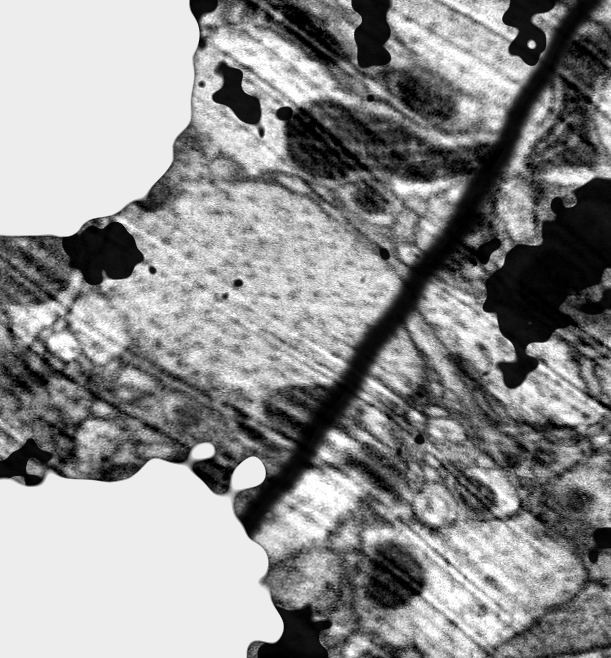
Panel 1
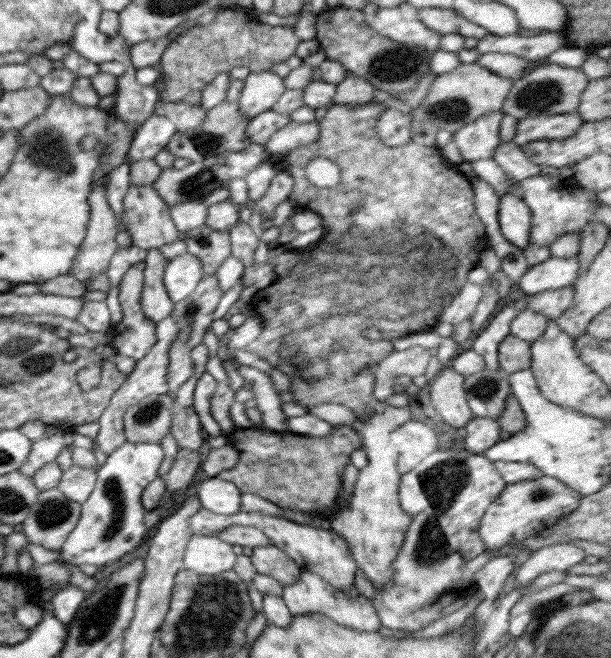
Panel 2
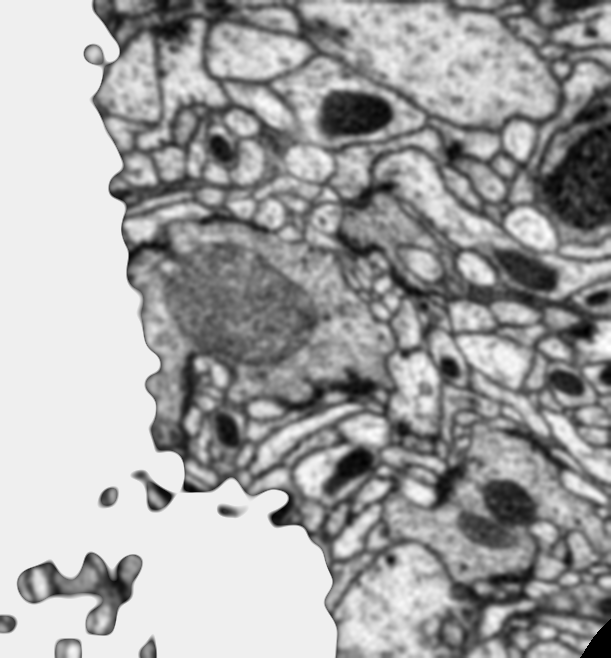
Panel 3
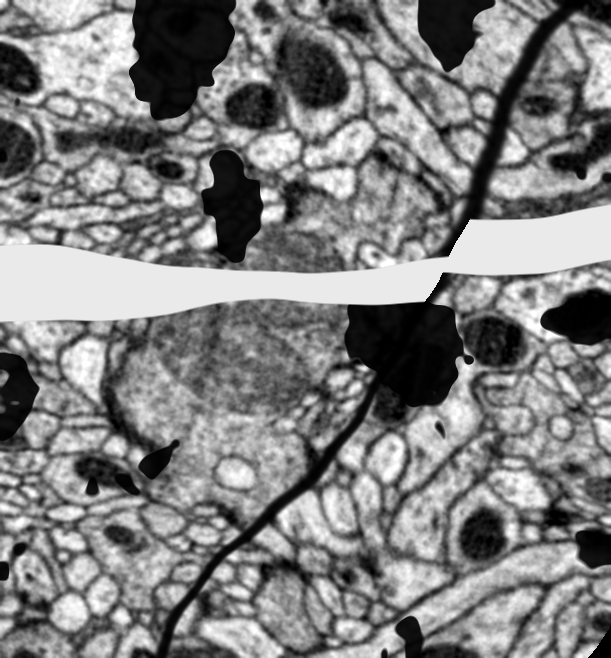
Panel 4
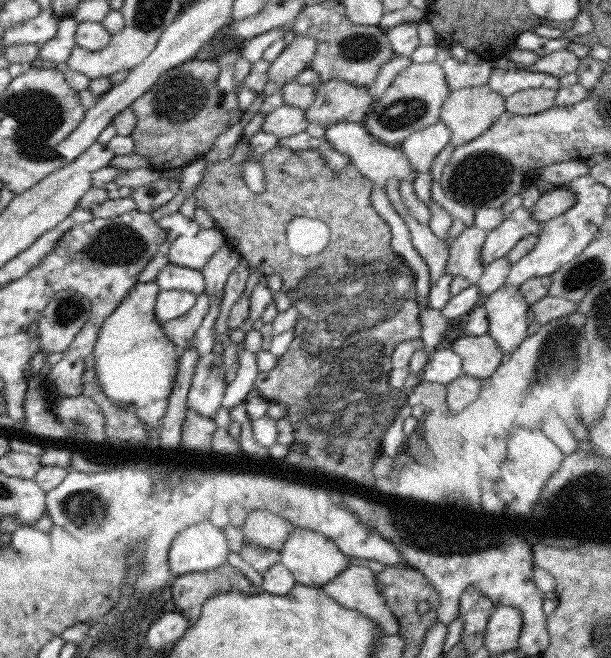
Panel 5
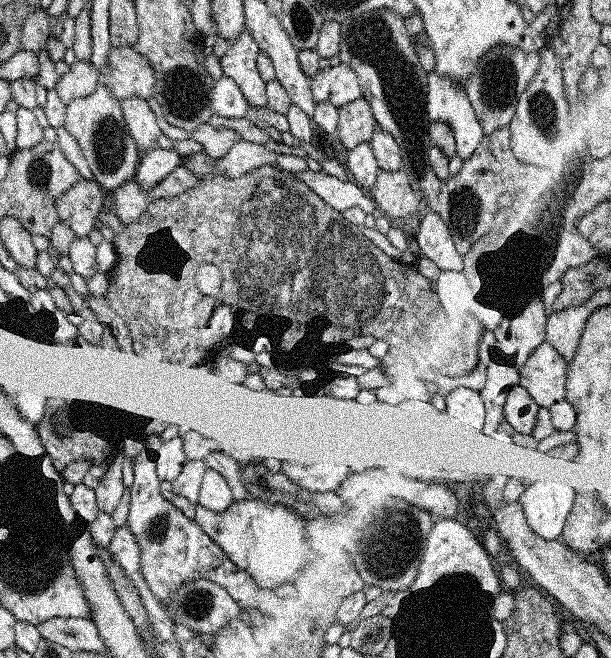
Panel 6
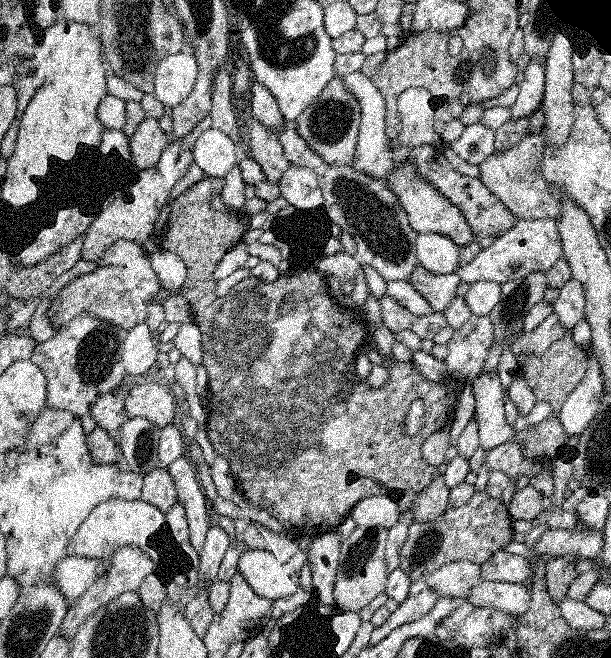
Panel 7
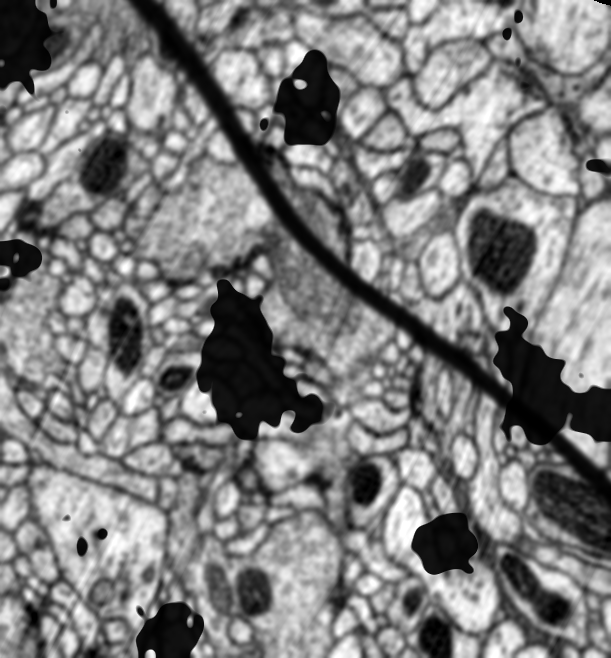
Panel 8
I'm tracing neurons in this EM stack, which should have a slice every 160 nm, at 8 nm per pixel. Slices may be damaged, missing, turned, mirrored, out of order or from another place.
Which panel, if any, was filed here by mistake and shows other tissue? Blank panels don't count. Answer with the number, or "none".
1

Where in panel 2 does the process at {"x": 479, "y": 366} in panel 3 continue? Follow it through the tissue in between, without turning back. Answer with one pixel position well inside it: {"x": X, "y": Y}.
{"x": 112, "y": 522}

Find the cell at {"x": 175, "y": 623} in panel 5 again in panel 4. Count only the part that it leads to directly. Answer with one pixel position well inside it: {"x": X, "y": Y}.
{"x": 609, "y": 80}

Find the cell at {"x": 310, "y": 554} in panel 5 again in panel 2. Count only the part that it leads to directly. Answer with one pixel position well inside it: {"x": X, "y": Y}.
{"x": 316, "y": 595}

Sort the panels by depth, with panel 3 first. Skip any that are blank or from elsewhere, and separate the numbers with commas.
3, 8, 2, 7, 4, 6, 5

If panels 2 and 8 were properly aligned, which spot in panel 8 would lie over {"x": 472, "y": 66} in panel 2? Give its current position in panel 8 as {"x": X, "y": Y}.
{"x": 123, "y": 108}

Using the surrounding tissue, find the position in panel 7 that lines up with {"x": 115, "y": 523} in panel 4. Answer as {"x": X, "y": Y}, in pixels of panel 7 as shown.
{"x": 424, "y": 544}

